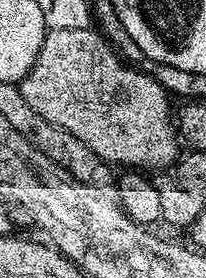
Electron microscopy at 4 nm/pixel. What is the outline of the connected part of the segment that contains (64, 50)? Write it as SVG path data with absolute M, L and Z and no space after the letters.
M55 29L48 42L48 53L41 67L42 75L39 78L31 77L21 87L23 96L32 108L38 110L40 116L88 144L88 148L92 148L106 162L119 162L120 165L126 166L122 168L145 168L147 171L158 170L161 166L173 167L179 161L180 155L178 156L179 135L176 133L176 118L175 115L174 118L170 115L171 95L157 82L153 73L145 74L144 71L129 66L110 47L109 40L104 35L97 34L95 30Z

